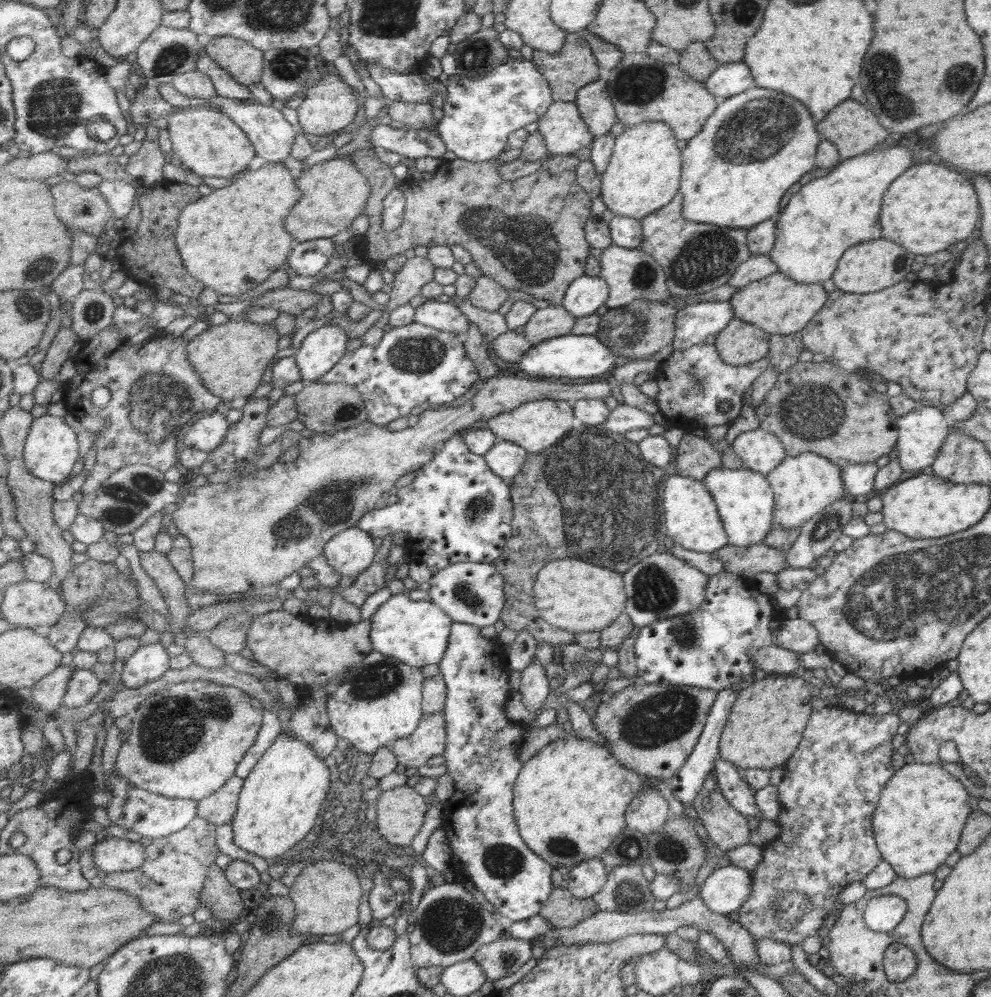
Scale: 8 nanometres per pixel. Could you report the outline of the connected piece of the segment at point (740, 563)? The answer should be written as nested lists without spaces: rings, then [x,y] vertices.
[[[763,542],[745,547],[726,545],[713,552],[713,556],[723,560],[724,570],[748,580],[758,572],[779,573],[787,567],[785,554]]]

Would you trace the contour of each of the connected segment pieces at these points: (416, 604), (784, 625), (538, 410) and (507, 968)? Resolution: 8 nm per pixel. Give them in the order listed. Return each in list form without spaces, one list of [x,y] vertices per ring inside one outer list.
[[[408,592],[392,595],[371,618],[374,630],[374,649],[385,656],[396,657],[416,668],[440,664],[450,648],[454,618],[445,609],[429,600],[412,600]]]
[[[784,617],[780,624],[780,630],[773,634],[774,642],[772,645],[783,647],[785,650],[798,654],[816,652],[816,646],[820,642],[814,626],[800,618],[790,620]]]
[[[538,399],[521,404],[520,408],[516,408],[516,410],[500,414],[490,419],[488,423],[489,428],[500,438],[514,441],[516,444],[529,449],[530,453],[541,453],[558,444],[563,436],[568,435],[579,424],[579,421],[573,402],[558,399]]]
[[[502,938],[482,945],[474,958],[487,972],[489,980],[495,981],[518,972],[528,960],[532,960],[532,947],[529,940]]]

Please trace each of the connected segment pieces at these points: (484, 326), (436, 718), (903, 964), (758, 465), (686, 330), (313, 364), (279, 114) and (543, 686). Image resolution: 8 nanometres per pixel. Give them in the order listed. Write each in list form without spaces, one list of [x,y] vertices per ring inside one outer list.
[[[456,294],[454,299],[454,303],[460,307],[460,310],[466,314],[471,322],[479,324],[489,344],[492,344],[499,336],[506,334],[508,331],[512,331],[505,314],[500,314],[499,311],[489,311],[480,308],[469,297]]]
[[[425,713],[420,728],[409,738],[396,741],[390,746],[398,760],[407,768],[419,769],[434,756],[448,752],[449,724],[445,713]]]
[[[900,943],[885,948],[883,967],[889,981],[906,980],[918,966],[918,959],[912,950]]]
[[[760,428],[739,434],[731,446],[746,468],[763,475],[773,471],[787,455],[780,439]]]
[[[729,301],[688,304],[677,316],[677,335],[674,350],[703,344],[708,336],[717,335],[728,326],[734,311]]]
[[[326,324],[310,333],[296,356],[302,368],[302,382],[321,382],[320,378],[326,376],[355,345],[340,326]]]
[[[220,94],[208,100],[212,104],[211,108],[225,112],[245,130],[250,140],[254,142],[254,147],[257,148],[259,157],[263,157],[269,163],[283,163],[286,158],[292,156],[301,129],[290,123],[282,109],[278,110],[273,105],[268,106],[260,102],[238,100]]]
[[[536,659],[532,666],[523,671],[523,686],[519,691],[530,707],[531,713],[537,713],[548,700],[552,688],[546,672],[546,663]]]

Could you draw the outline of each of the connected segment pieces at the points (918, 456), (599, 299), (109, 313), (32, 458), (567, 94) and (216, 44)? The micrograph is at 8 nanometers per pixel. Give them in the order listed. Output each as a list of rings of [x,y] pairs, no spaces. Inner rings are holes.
[[[918,406],[915,410],[897,418],[899,435],[894,448],[900,466],[904,471],[930,469],[937,457],[943,440],[948,436],[950,426],[945,421],[945,416],[940,409],[930,406]]]
[[[582,276],[578,278],[567,292],[564,305],[577,317],[596,314],[602,306],[607,306],[611,297],[611,286],[604,278]]]
[[[86,289],[73,304],[72,327],[85,343],[113,326],[117,308],[113,292]]]
[[[46,414],[36,419],[25,446],[25,459],[32,474],[60,486],[70,480],[80,456],[82,452],[80,452],[78,432],[66,422],[64,417]]]
[[[571,33],[565,47],[557,53],[535,49],[534,62],[550,82],[552,97],[556,101],[577,102],[579,92],[600,78],[601,64],[594,52],[593,44],[589,43],[584,34]]]
[[[233,36],[211,37],[207,43],[206,53],[239,83],[253,86],[261,82],[265,74],[264,50]]]

